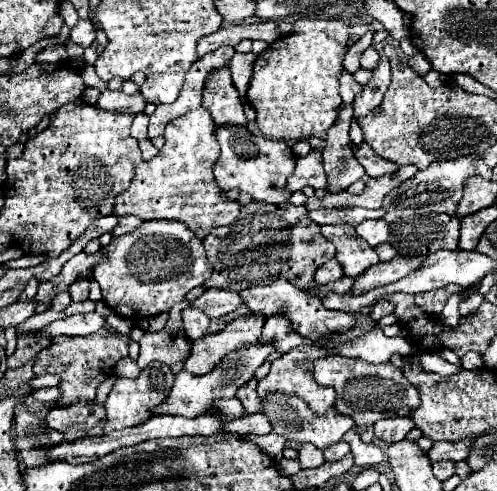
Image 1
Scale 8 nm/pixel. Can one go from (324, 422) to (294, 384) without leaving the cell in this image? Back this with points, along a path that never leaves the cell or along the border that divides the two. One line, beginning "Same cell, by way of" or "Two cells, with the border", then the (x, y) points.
Two cells, with the border (262, 403), (264, 403), (265, 398), (270, 393), (280, 392), (301, 397), (317, 412), (326, 412), (328, 407), (335, 406)

